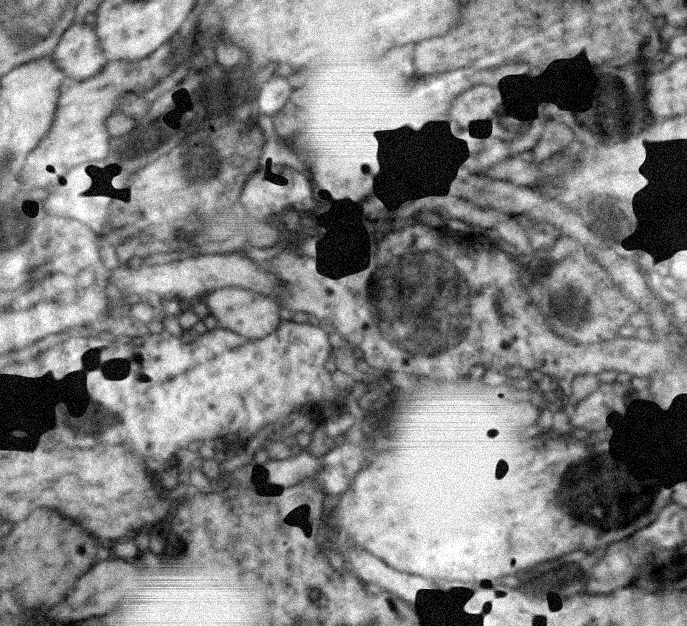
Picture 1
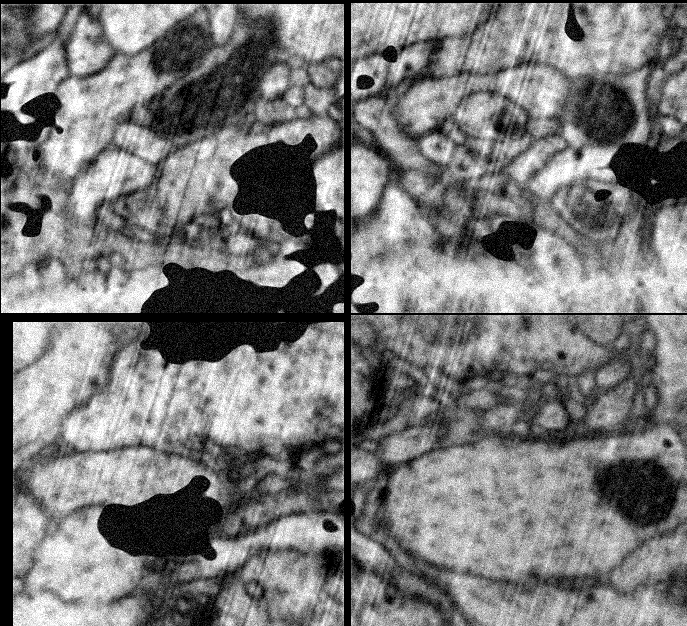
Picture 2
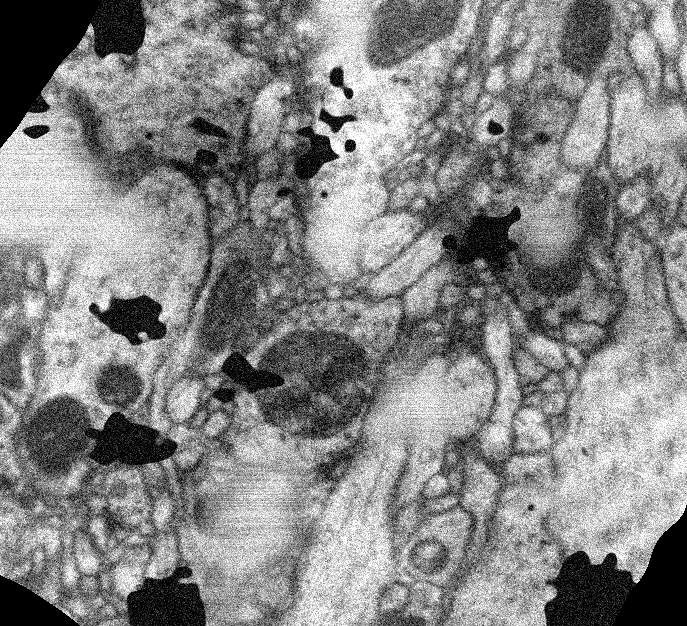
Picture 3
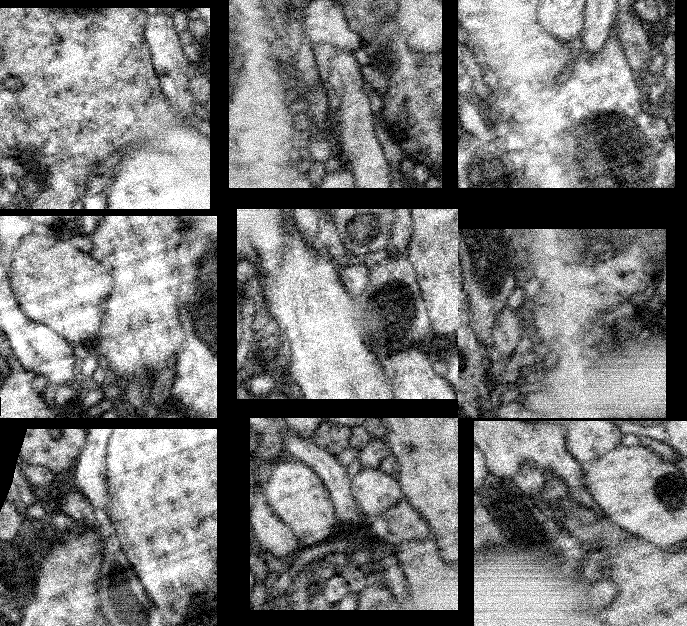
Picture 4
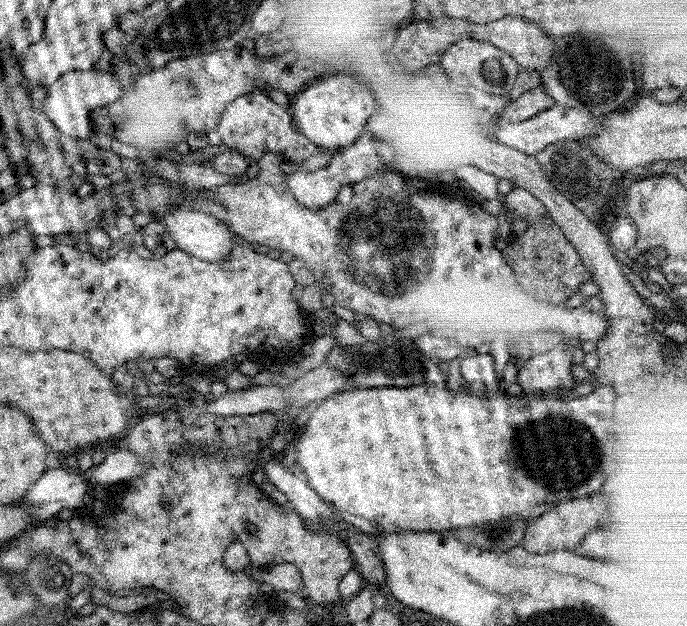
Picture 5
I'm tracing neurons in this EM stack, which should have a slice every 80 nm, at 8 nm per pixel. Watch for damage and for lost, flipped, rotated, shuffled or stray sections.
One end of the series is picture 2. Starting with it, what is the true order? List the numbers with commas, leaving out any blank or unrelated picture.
2, 5, 1, 4, 3

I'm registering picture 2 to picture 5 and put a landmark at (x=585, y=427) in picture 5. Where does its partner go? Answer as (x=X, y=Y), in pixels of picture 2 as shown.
(x=658, y=461)

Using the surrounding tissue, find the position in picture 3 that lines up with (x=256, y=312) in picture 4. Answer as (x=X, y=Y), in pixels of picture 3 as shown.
(x=292, y=554)

